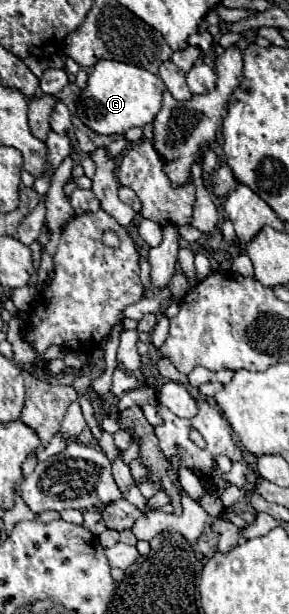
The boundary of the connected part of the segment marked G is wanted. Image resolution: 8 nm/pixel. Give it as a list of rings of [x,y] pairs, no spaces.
[[[99,61],[89,71],[87,89],[81,91],[77,101],[79,119],[101,135],[123,135],[131,127],[143,127],[155,119],[161,109],[165,85],[147,69],[121,63],[121,61]]]

